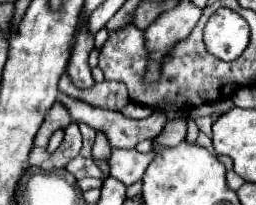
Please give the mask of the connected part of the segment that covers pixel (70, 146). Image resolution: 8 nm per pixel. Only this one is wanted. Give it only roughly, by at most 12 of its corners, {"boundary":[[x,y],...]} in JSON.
{"boundary":[[75,123],[65,129],[65,139],[41,165],[43,171],[65,167],[81,149]]}

